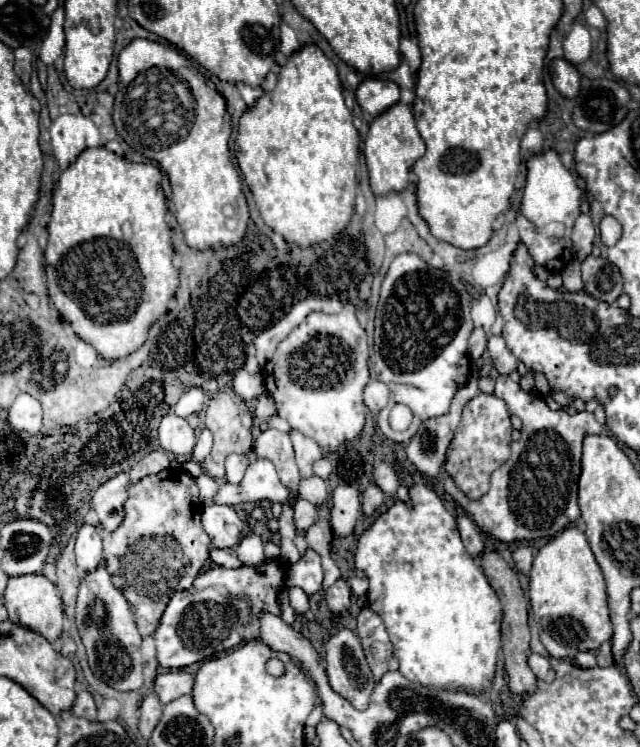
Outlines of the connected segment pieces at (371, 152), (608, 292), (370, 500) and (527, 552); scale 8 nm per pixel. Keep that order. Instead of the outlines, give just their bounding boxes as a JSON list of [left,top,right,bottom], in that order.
[[364,103,426,197],[582,255,622,305],[362,483,386,517],[512,543,534,575]]

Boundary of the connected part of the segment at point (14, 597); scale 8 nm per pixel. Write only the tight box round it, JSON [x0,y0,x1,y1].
[4,575,64,643]

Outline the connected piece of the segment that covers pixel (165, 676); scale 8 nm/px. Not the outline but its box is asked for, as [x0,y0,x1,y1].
[154,671,194,705]

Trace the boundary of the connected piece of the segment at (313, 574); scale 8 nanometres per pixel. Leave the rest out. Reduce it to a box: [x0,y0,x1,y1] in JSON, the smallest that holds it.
[286,549,324,595]

